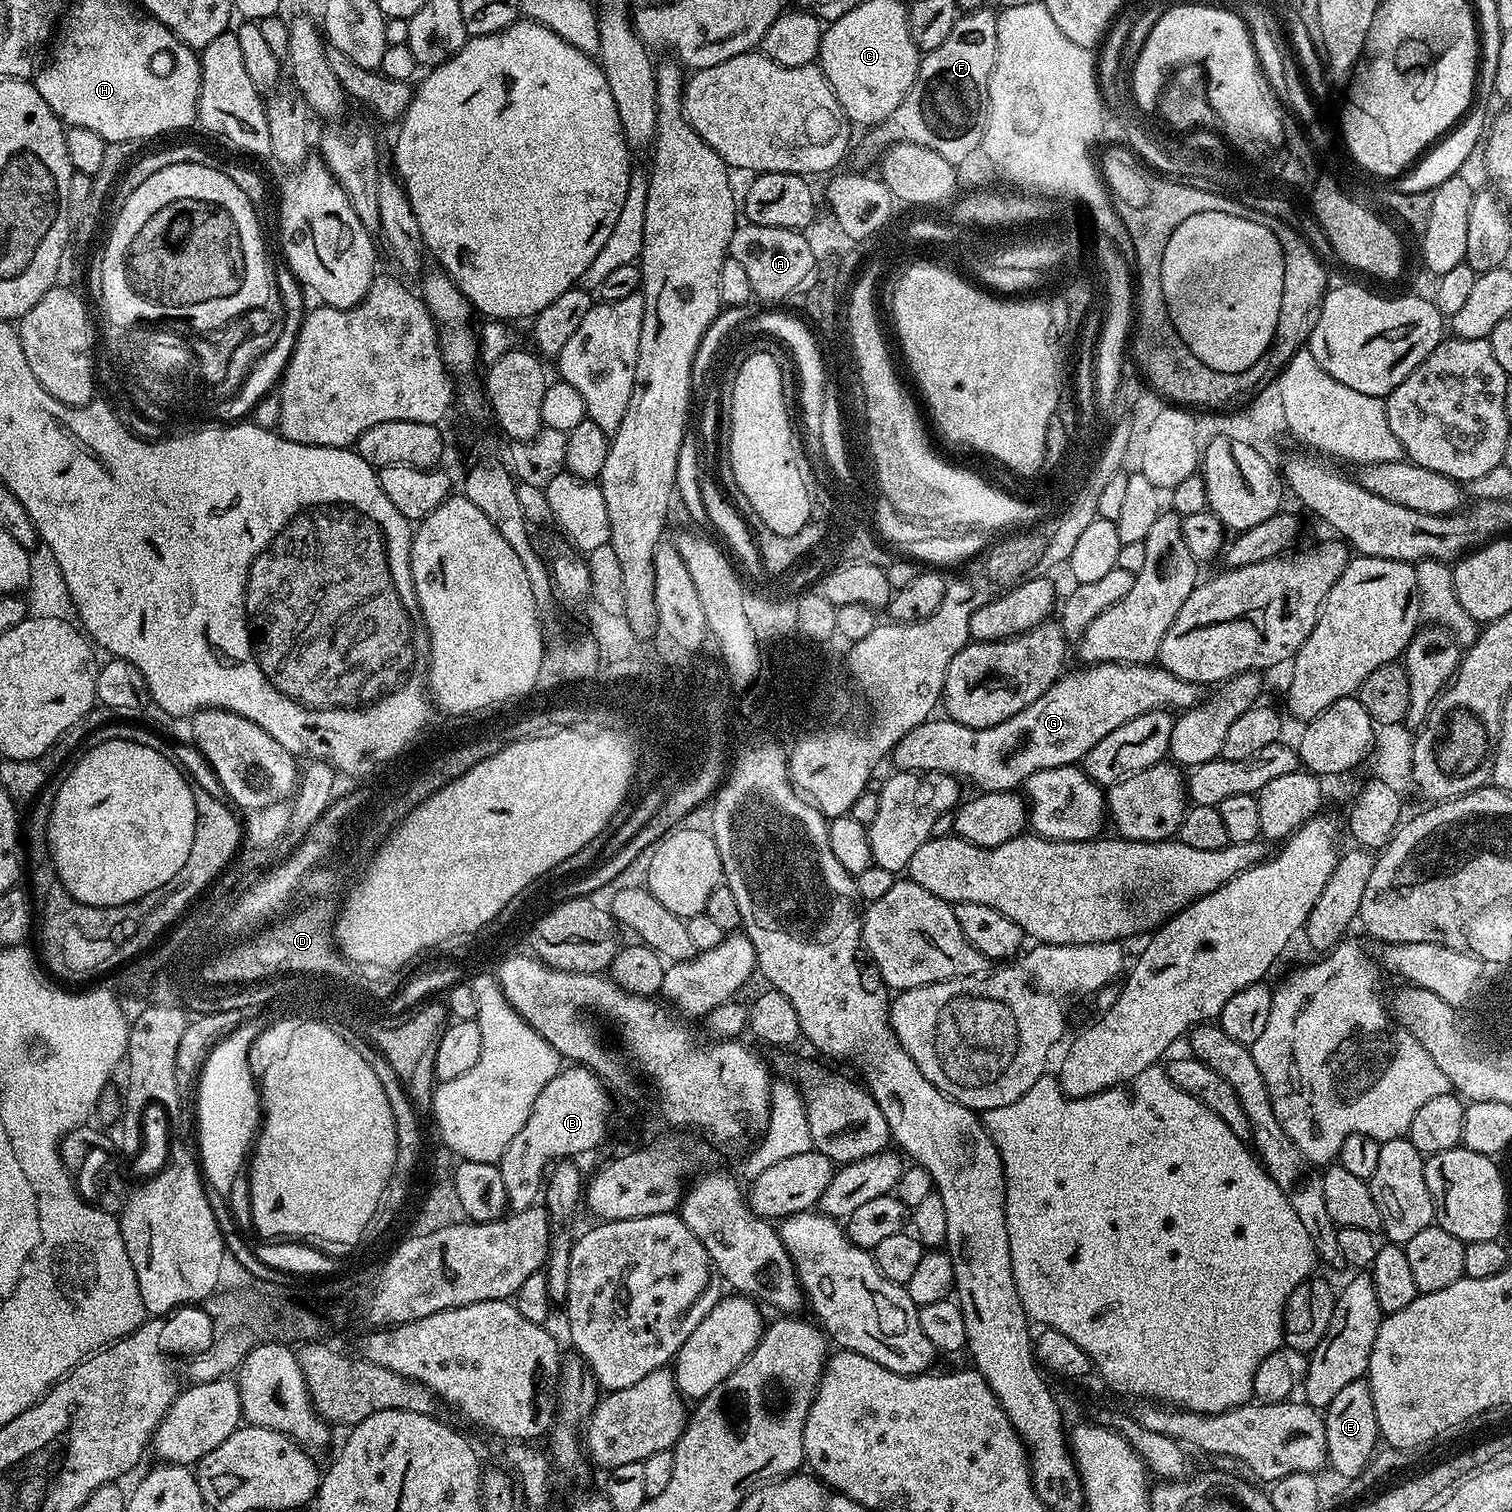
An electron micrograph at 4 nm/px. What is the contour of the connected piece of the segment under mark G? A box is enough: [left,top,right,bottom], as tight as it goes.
[890,662,1206,792]

